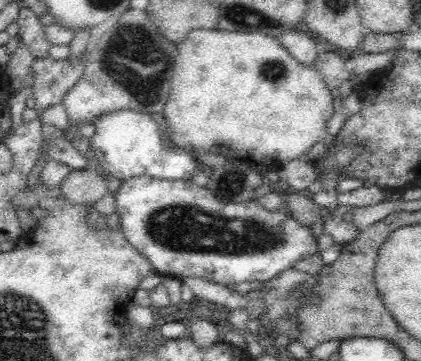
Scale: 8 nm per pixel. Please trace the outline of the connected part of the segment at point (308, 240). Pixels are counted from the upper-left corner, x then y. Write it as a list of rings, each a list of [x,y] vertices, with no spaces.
[[[135,176],[124,179],[112,196],[114,213],[120,217],[119,228],[124,233],[124,239],[148,259],[152,270],[162,278],[182,280],[184,277],[195,277],[230,288],[242,282],[270,281],[298,260],[319,252],[310,226],[300,225],[286,210],[270,212],[254,200],[221,203],[208,187],[199,187],[192,180]]]

